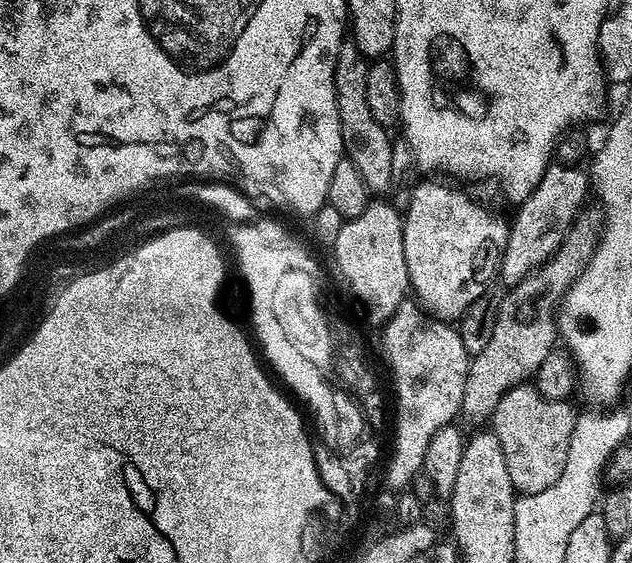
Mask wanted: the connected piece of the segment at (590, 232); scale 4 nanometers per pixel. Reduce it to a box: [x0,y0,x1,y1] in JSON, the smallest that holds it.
[460,220,598,424]

